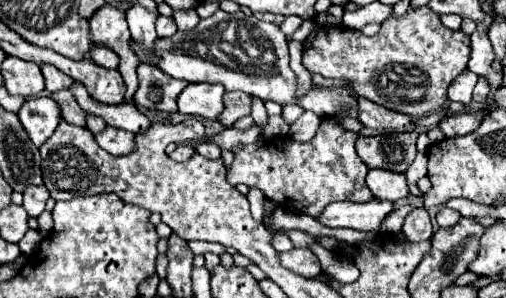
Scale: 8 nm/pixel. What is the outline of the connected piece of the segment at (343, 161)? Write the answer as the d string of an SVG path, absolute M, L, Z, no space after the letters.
M340 117L322 119L312 141L302 143L290 137L278 137L274 141L266 141L264 145L236 145L232 149L234 161L226 173L230 185L244 183L248 187L258 187L264 191L268 199L277 205L302 211L314 219L318 219L326 205L332 201L351 201L366 203L372 199L370 189L366 189L366 173L368 167L358 157L354 143L358 139L356 133L344 131L338 125Z

